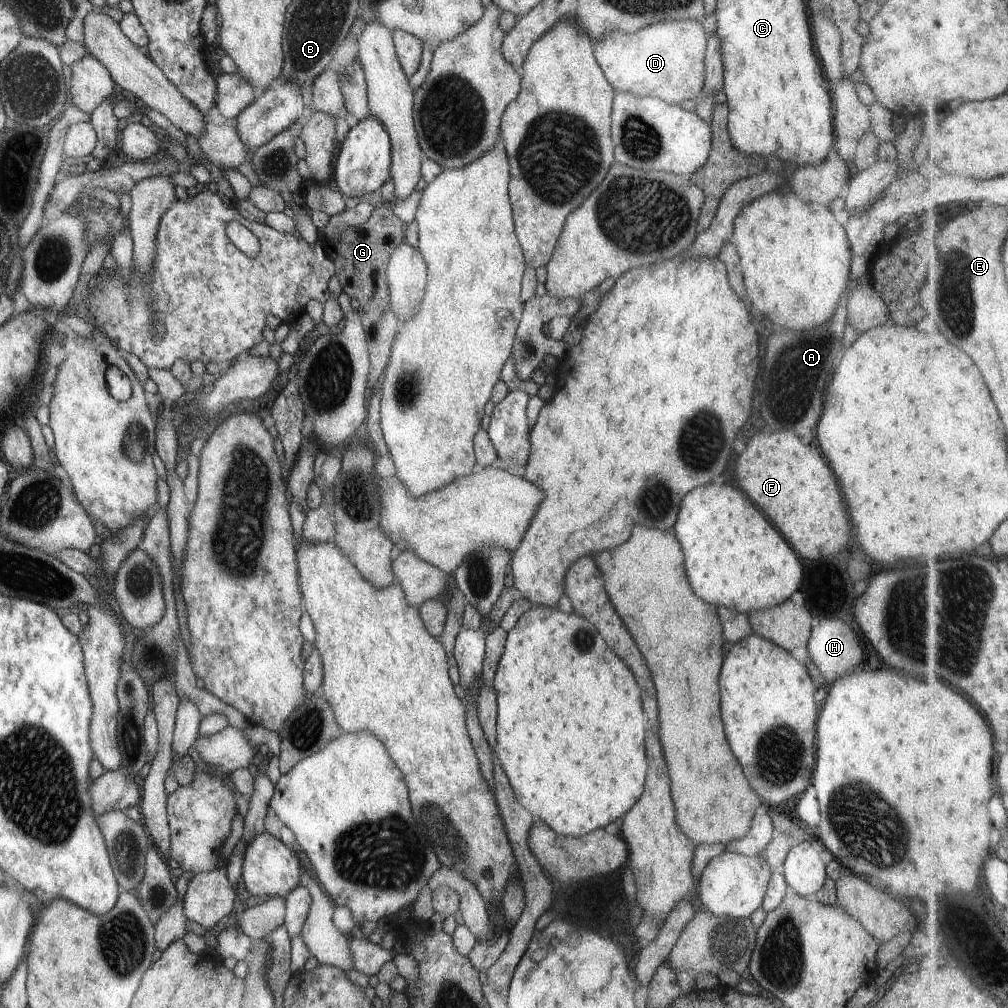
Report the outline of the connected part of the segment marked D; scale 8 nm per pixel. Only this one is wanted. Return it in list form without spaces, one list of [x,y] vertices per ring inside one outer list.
[[[698,19],[657,22],[635,34],[611,32],[592,42],[593,56],[605,80],[615,90],[631,94],[657,96],[663,102],[679,105],[681,100],[695,100],[703,88],[704,50],[707,38]]]

